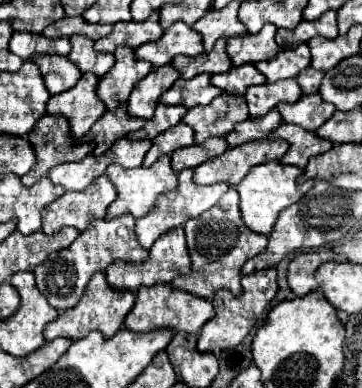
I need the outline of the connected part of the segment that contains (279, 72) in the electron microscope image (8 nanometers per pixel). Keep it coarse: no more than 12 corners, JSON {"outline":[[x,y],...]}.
{"outline":[[307,44],[257,62],[267,82],[295,78],[311,62]]}

